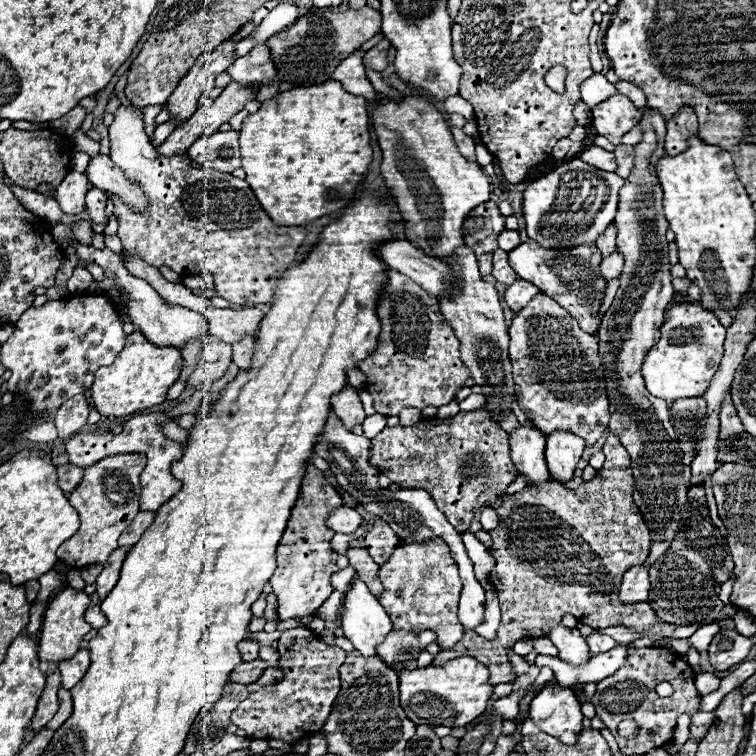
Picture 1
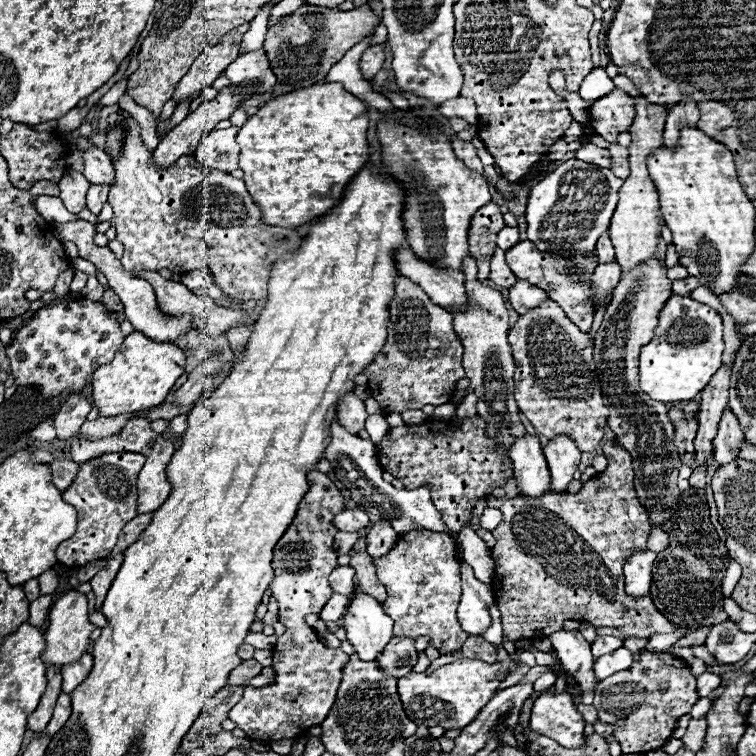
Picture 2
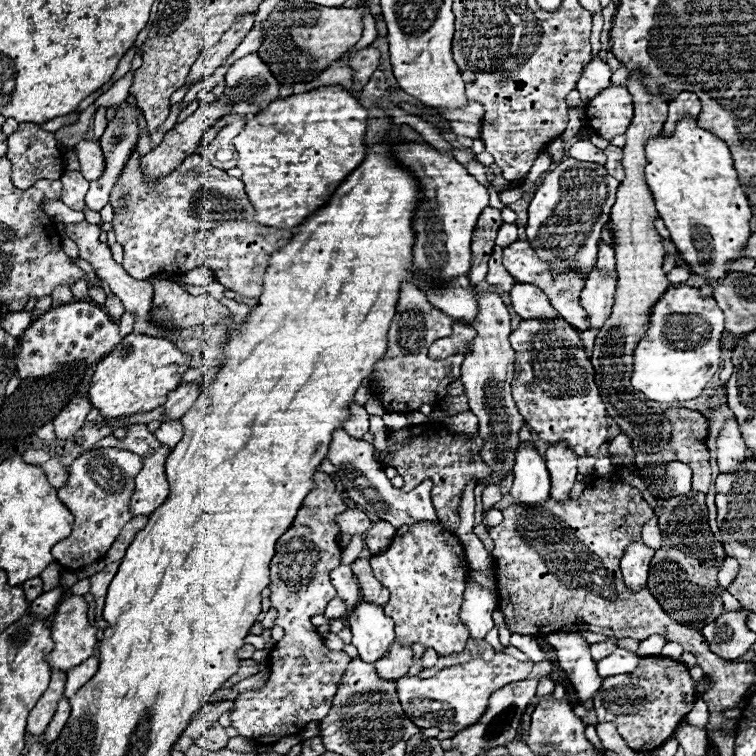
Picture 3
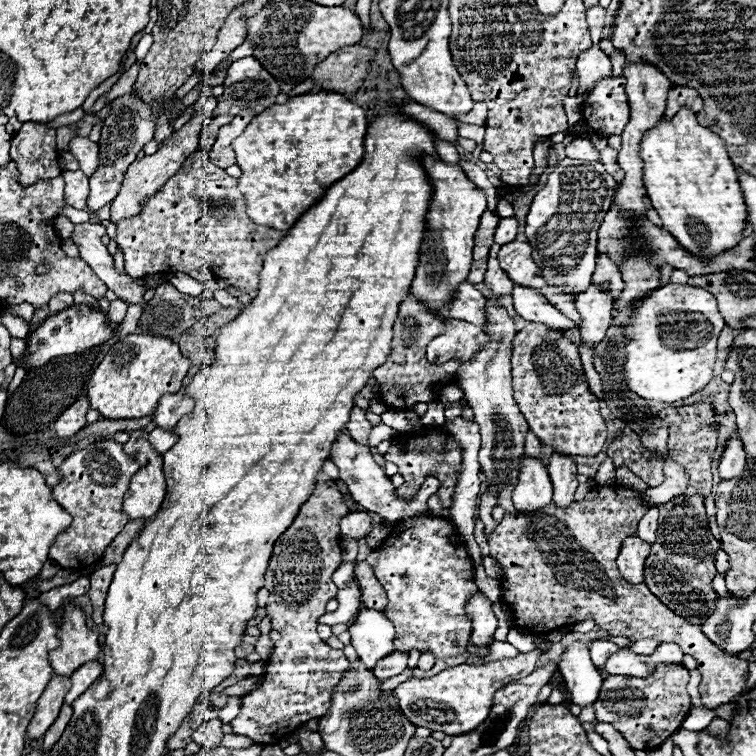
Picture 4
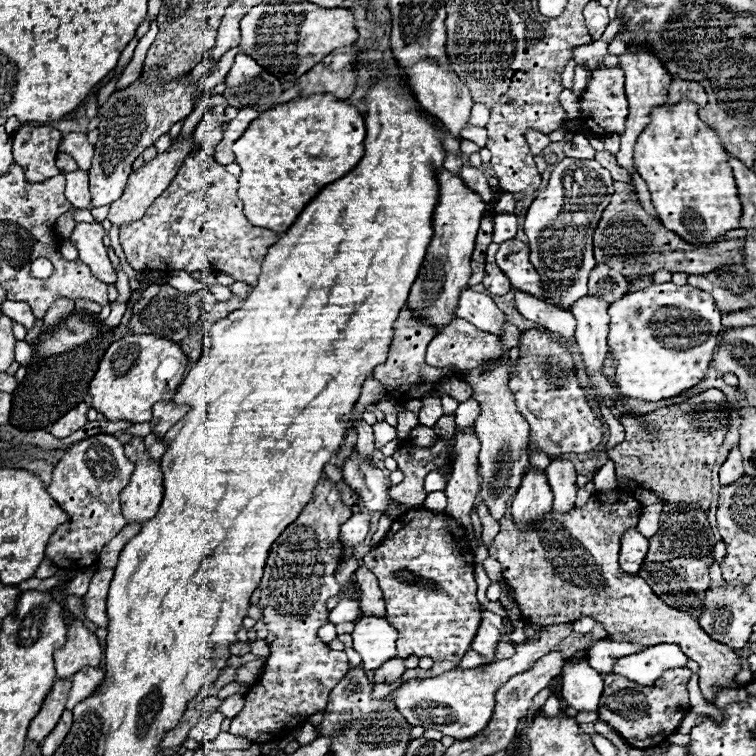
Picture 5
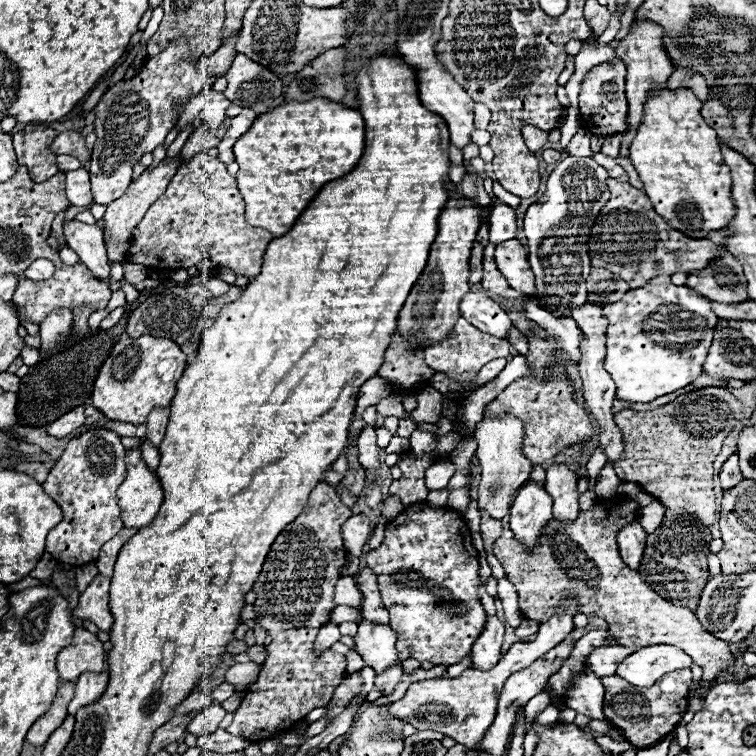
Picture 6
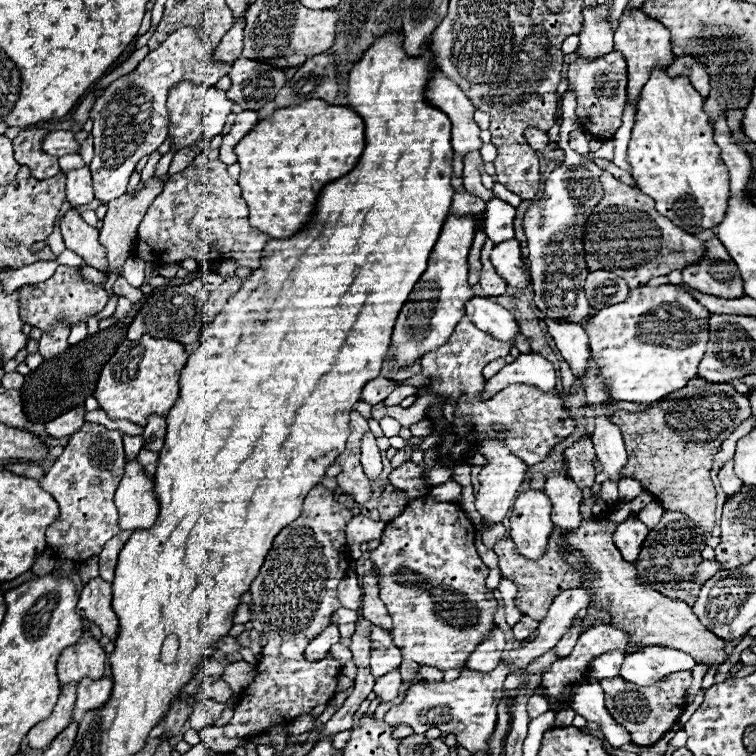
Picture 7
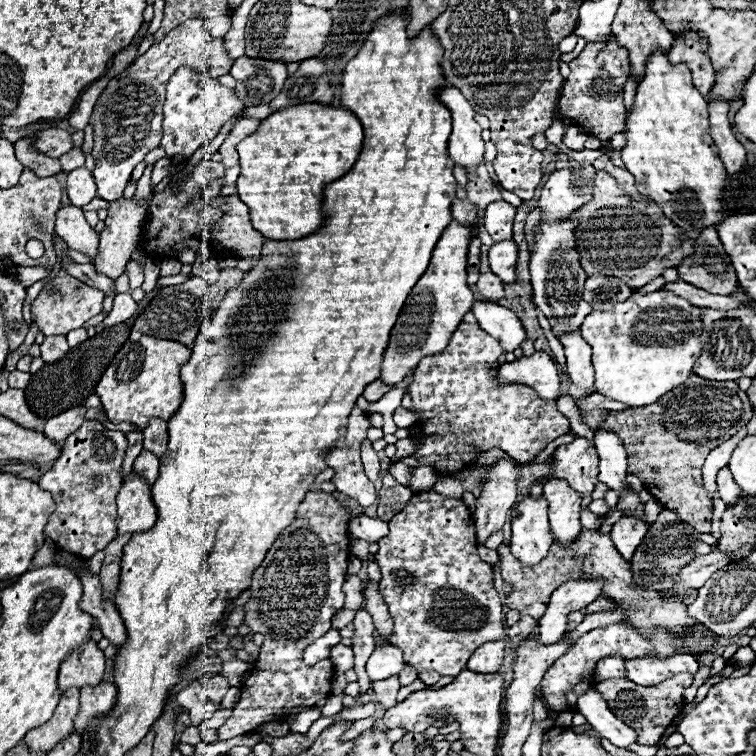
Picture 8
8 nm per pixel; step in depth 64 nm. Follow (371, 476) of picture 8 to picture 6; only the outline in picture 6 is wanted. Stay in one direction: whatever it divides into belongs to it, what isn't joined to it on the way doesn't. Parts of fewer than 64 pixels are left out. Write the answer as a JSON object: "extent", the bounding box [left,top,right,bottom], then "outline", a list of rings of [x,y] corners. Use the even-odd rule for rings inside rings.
{"extent":[358,426,378,472],"outline":[[[364,426],[358,436],[358,460],[368,472],[378,472],[378,446],[374,426]]]}

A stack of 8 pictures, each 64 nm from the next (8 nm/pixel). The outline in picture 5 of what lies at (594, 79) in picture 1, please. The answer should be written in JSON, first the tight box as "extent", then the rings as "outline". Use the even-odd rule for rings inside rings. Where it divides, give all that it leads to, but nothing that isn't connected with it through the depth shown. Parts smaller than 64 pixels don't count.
{"extent":[574,40,608,72],"outline":[[[596,40],[588,46],[578,46],[574,50],[574,60],[576,64],[582,64],[588,72],[600,70],[600,66],[604,66],[604,56],[608,54],[606,44],[602,40]]]}

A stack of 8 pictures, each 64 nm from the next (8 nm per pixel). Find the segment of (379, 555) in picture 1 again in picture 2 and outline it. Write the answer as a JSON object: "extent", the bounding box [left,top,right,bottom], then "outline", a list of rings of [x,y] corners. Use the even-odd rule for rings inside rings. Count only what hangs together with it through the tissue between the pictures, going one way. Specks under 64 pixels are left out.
{"extent":[366,520,399,560],"outline":[[[380,520],[366,534],[366,550],[376,560],[376,558],[388,554],[399,537],[399,534],[391,527],[388,520]]]}

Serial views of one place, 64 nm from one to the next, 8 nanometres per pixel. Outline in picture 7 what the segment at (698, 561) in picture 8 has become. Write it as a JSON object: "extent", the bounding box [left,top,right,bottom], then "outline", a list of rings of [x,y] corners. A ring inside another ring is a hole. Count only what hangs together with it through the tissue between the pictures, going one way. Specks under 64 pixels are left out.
{"extent":[694,560,722,582],"outline":[[[704,560],[696,570],[696,574],[694,574],[694,582],[706,582],[706,578],[710,578],[710,576],[714,576],[714,572],[718,572],[722,566],[720,566],[720,562],[708,562],[708,560]]]}

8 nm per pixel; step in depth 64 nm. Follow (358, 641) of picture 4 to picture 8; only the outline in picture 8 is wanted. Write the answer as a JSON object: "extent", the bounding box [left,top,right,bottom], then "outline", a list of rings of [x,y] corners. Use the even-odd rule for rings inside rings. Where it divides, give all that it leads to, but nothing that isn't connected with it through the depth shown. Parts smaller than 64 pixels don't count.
{"extent":[366,644,404,680],"outline":[[[384,644],[384,646],[378,646],[368,664],[366,664],[366,672],[370,676],[370,680],[382,680],[382,678],[388,678],[392,674],[398,674],[400,670],[404,668],[404,658],[402,658],[402,650],[398,650],[396,646],[392,644]]]}

